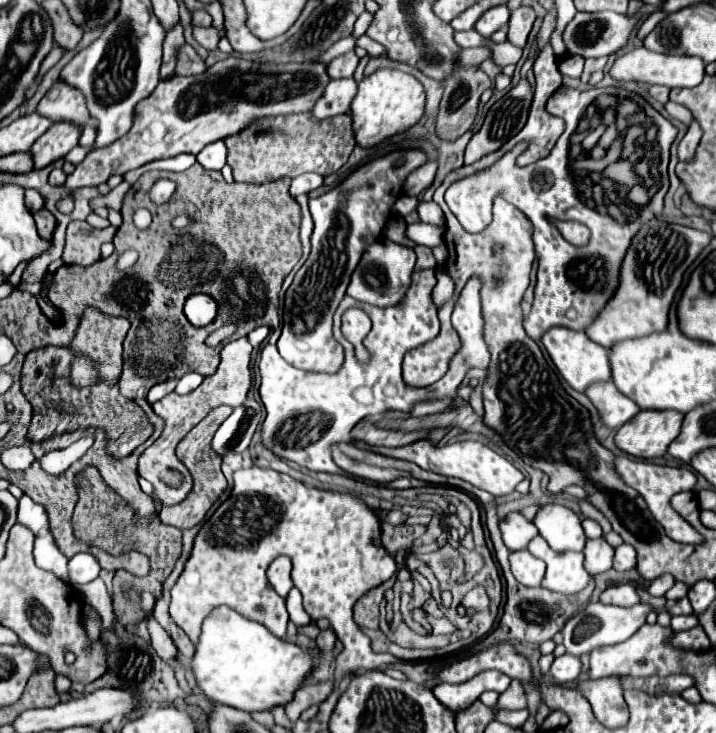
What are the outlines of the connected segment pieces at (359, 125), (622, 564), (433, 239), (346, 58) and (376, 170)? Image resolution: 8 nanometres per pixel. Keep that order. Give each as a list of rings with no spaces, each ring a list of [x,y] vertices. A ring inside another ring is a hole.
[[[380,69],[372,73],[370,77],[364,77],[358,83],[358,93],[352,101],[352,131],[356,145],[366,149],[366,147],[376,147],[384,139],[404,133],[410,127],[414,127],[422,115],[424,115],[424,89],[422,83],[412,77],[410,73],[396,71],[396,69]]]
[[[622,543],[620,547],[616,547],[614,553],[614,569],[616,571],[630,571],[636,567],[636,551],[632,545]]]
[[[414,223],[406,227],[406,237],[410,241],[414,241],[416,245],[426,245],[426,247],[436,247],[440,245],[442,239],[442,231],[436,225],[426,225],[426,223]]]
[[[350,51],[350,53],[334,59],[332,63],[328,63],[328,75],[330,75],[332,79],[352,77],[354,71],[356,71],[356,67],[358,67],[358,63],[360,63],[360,59],[356,57],[354,51]]]
[[[394,151],[356,169],[328,193],[310,199],[310,213],[314,217],[312,253],[286,293],[284,327],[278,339],[278,351],[290,365],[304,371],[336,373],[344,363],[344,349],[332,335],[332,315],[346,295],[362,249],[378,241],[390,217],[390,205],[396,201],[396,195],[402,195],[404,179],[424,161],[426,155],[422,151]],[[400,159],[404,159],[402,165],[398,165]]]

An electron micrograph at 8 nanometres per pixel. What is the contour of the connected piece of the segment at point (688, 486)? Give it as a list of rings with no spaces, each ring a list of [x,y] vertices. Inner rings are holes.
[[[618,455],[615,458],[615,467],[620,473],[620,477],[630,485],[634,487],[646,501],[650,513],[654,515],[654,519],[666,529],[666,535],[674,541],[680,541],[680,543],[700,543],[700,535],[694,531],[692,525],[688,525],[672,507],[670,507],[670,497],[674,493],[680,493],[680,491],[692,491],[694,483],[696,483],[696,475],[688,469],[688,467],[662,467],[651,461],[633,459],[627,456]]]

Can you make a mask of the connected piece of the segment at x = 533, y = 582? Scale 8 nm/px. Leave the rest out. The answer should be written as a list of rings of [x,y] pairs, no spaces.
[[[526,549],[510,553],[510,565],[512,565],[512,575],[528,587],[538,587],[544,577],[544,563],[536,559],[532,553]]]

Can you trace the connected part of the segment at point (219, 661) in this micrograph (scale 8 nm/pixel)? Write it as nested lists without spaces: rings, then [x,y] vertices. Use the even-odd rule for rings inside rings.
[[[218,607],[216,611],[212,611],[212,615],[204,619],[202,637],[200,637],[200,643],[196,645],[196,655],[190,661],[190,665],[192,665],[192,673],[198,683],[198,689],[210,701],[254,713],[254,711],[270,711],[272,707],[290,703],[294,699],[294,693],[306,683],[308,675],[312,673],[314,661],[308,651],[272,635],[264,625],[256,621],[248,621],[228,607]]]

